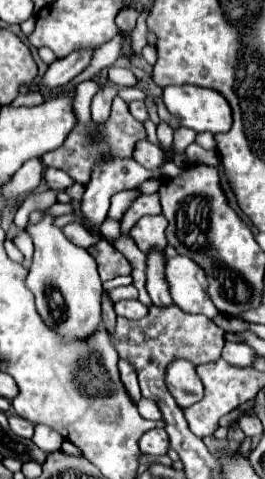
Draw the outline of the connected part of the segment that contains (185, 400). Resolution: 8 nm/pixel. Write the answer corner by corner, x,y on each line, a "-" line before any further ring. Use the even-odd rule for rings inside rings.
177,359
167,365
165,385
181,409
195,405
203,397
203,383
195,373
195,365
185,359

